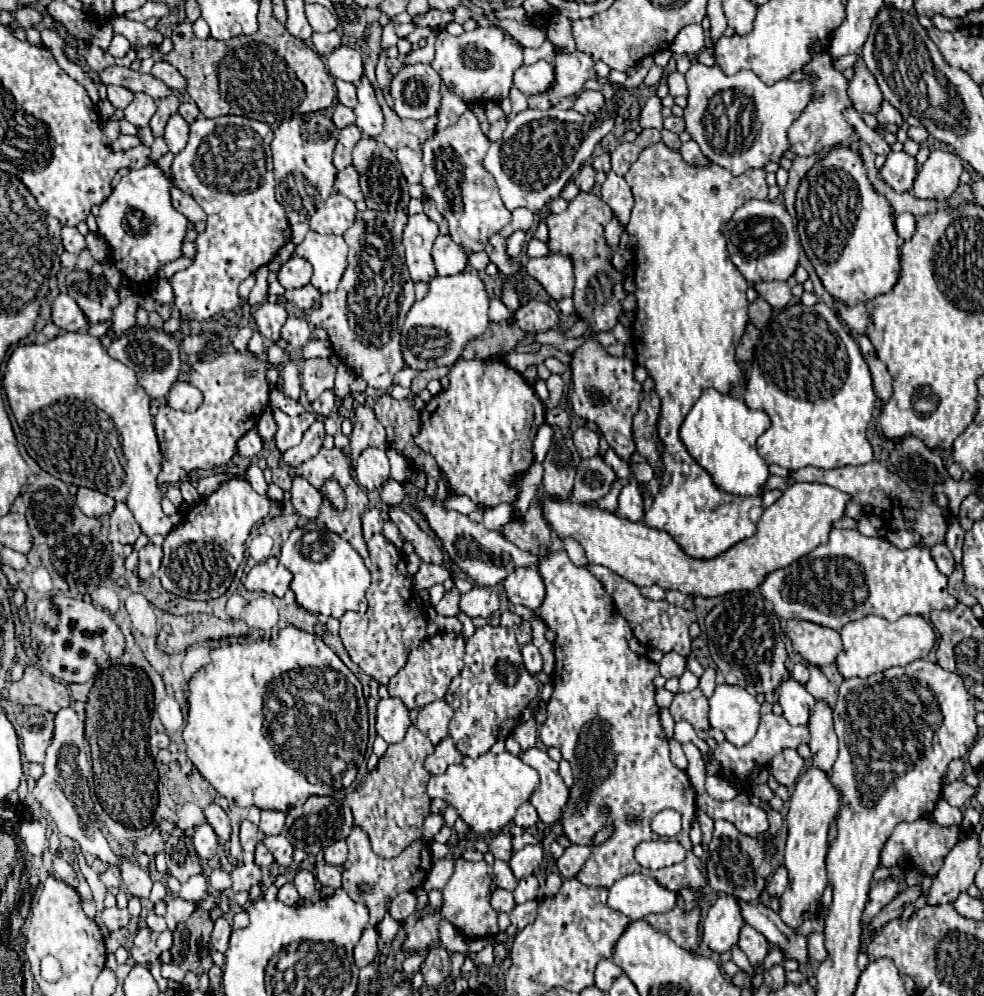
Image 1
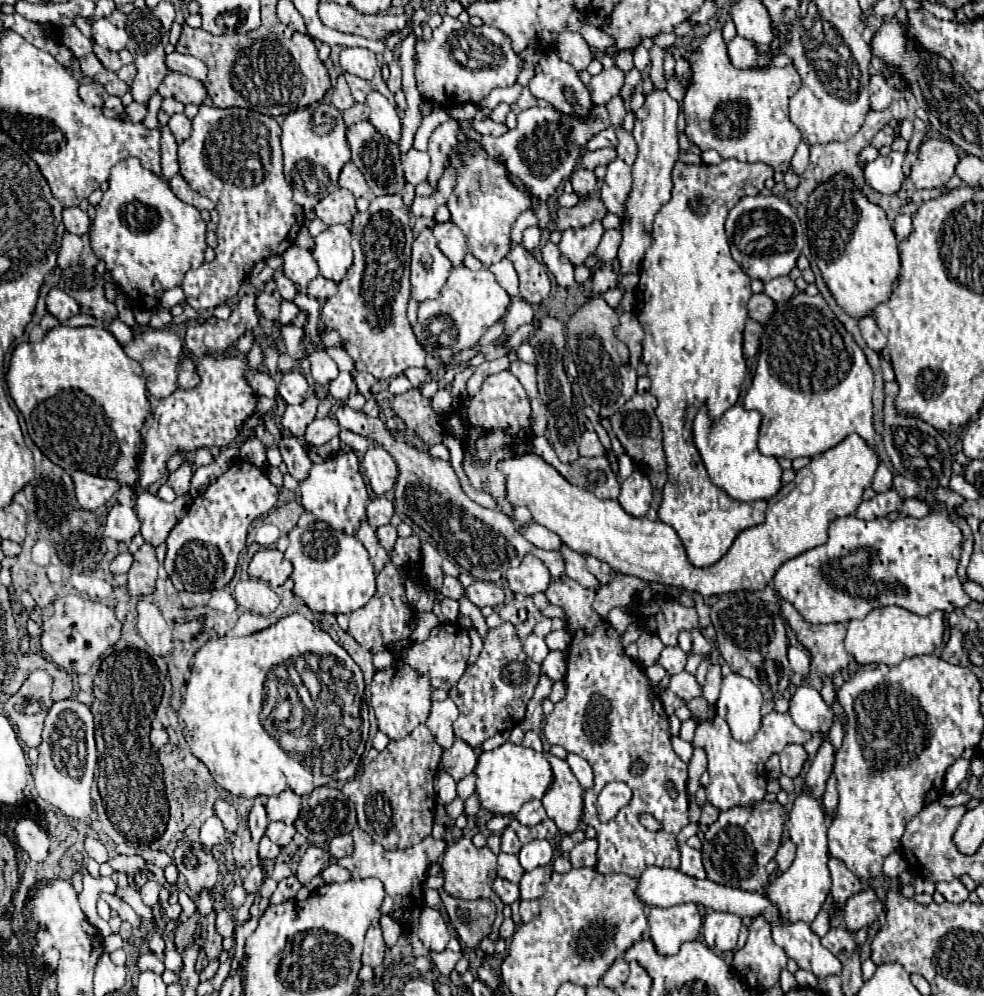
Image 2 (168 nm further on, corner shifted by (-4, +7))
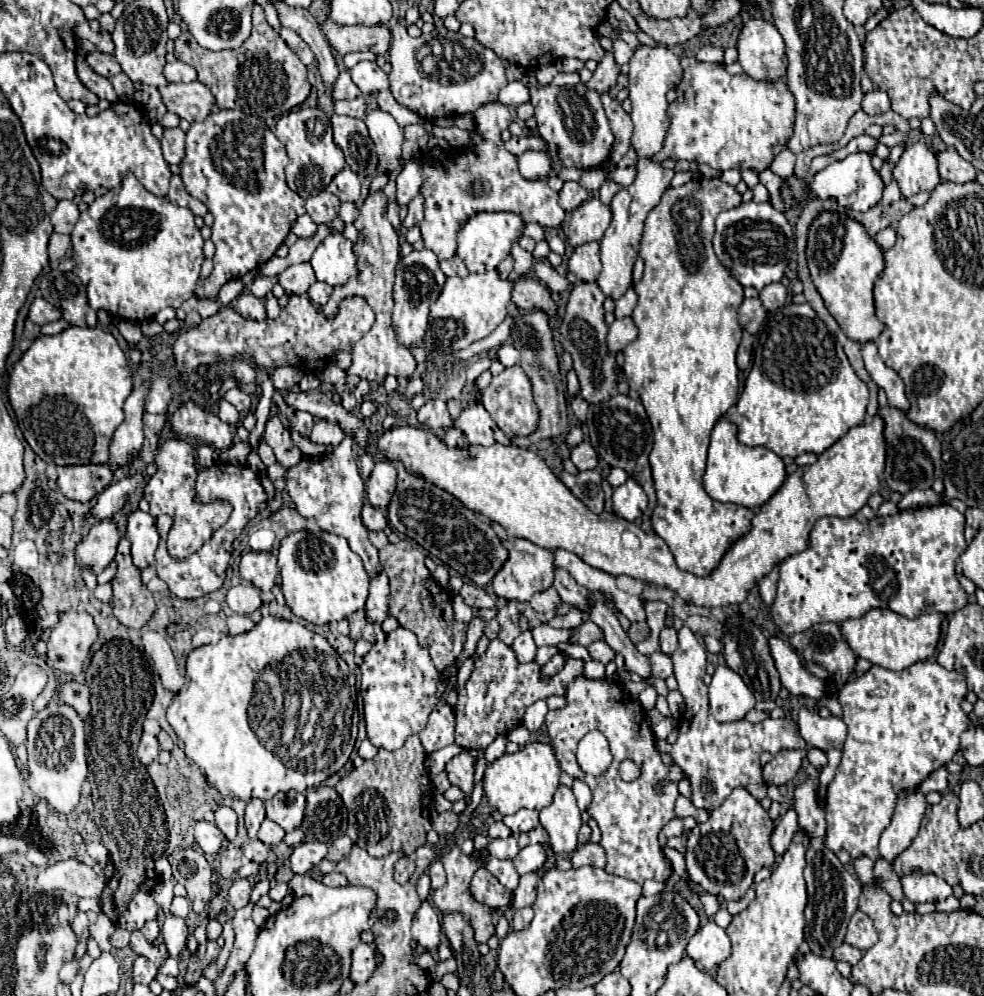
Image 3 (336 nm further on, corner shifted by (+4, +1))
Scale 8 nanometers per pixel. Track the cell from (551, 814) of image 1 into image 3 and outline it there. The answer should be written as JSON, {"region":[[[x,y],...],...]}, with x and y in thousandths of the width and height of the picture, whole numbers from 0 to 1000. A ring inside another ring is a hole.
{"region":[[[569,788],[563,804],[549,814],[549,826],[559,840],[563,856],[581,856],[587,850],[587,832],[591,828],[589,812],[581,792]]]}

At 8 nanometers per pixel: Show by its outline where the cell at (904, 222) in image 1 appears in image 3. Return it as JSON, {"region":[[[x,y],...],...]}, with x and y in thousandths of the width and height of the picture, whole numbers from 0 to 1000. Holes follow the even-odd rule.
{"region":[[[896,230],[890,238],[888,238],[888,242],[894,246],[894,250],[904,250],[909,244],[911,244],[911,232],[909,230]]]}

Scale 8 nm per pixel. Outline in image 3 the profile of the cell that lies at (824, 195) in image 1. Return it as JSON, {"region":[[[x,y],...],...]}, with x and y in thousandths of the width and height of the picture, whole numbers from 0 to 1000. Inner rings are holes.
{"region":[[[835,214],[823,228],[819,260],[825,284],[860,338],[874,346],[890,342],[898,332],[898,324],[888,314],[886,288],[892,276],[898,272],[898,258],[896,250],[880,234],[880,230],[860,216]]]}

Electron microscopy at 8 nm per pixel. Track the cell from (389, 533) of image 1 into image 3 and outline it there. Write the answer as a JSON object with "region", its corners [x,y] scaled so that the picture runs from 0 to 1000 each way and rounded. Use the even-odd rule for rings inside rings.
{"region":[[[409,541],[402,547],[386,551],[386,565],[396,579],[396,617],[407,626],[407,630],[423,636],[425,644],[435,650],[445,676],[449,676],[451,670],[467,658],[476,628],[461,621],[459,597],[441,583],[439,575],[431,567],[431,561],[433,557],[429,549],[419,541]]]}

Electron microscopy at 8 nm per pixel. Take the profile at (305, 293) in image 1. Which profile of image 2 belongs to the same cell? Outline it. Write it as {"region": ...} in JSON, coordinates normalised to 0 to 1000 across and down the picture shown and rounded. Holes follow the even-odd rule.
{"region":[[[323,276],[323,278],[311,288],[311,294],[313,294],[315,298],[321,298],[321,300],[327,304],[341,294],[341,284],[329,280],[327,276]]]}

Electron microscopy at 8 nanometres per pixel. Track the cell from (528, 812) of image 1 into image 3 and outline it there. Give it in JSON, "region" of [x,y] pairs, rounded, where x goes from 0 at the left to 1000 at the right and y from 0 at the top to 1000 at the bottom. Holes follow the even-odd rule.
{"region":[[[528,812],[520,818],[512,820],[512,828],[518,830],[522,836],[533,836],[533,834],[541,834],[543,830],[549,828],[547,824],[547,814],[539,814],[539,812]]]}

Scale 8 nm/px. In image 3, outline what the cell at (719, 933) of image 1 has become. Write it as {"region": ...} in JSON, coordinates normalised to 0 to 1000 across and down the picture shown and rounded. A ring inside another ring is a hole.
{"region":[[[724,923],[713,929],[697,951],[697,959],[717,977],[726,977],[734,965],[742,961],[742,943]]]}

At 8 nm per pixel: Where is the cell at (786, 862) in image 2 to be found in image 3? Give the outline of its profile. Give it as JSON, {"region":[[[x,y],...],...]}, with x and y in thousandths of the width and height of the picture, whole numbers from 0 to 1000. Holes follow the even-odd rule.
{"region":[[[803,810],[797,816],[797,820],[791,824],[791,828],[787,832],[787,838],[785,838],[785,852],[789,854],[789,858],[795,858],[801,852],[801,848],[805,846],[805,840],[807,840],[809,834],[811,834],[811,818]]]}

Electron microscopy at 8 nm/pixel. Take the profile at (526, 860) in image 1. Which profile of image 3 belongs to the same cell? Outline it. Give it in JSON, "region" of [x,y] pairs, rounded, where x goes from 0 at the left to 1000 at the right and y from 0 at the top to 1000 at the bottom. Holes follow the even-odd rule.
{"region":[[[537,848],[533,850],[526,860],[522,862],[522,868],[524,868],[524,874],[528,879],[535,879],[539,874],[547,874],[555,864],[555,854],[551,848]]]}

